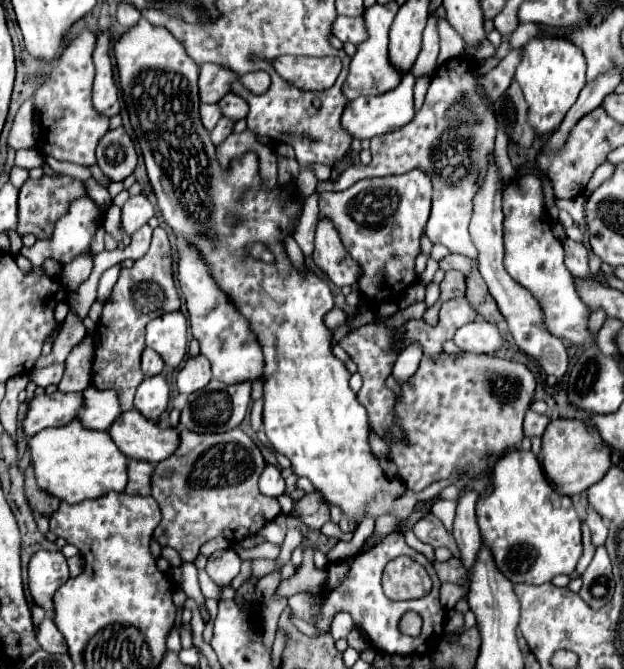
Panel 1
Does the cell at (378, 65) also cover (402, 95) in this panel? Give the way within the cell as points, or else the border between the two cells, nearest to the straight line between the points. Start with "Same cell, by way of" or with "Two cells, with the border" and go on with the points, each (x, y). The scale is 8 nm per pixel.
Two cells, with the border (349, 102), (360, 97), (383, 95), (388, 91), (392, 91), (392, 89), (395, 89), (400, 84), (402, 74)

